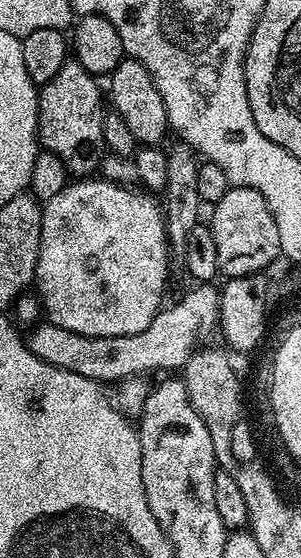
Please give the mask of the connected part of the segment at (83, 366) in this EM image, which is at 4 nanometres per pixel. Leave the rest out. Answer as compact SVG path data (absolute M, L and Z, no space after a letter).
M202 283L194 288L198 289L188 290L171 309L159 309L152 323L148 323L144 331L136 331L136 335L89 337L64 327L38 323L27 332L30 334L25 334L24 340L28 351L32 351L36 359L44 359L44 363L52 363L52 367L84 375L84 379L99 383L121 383L130 377L148 375L152 369L178 371L186 364L190 354L199 348L198 340L213 329L215 332L218 325L219 290L210 283Z

